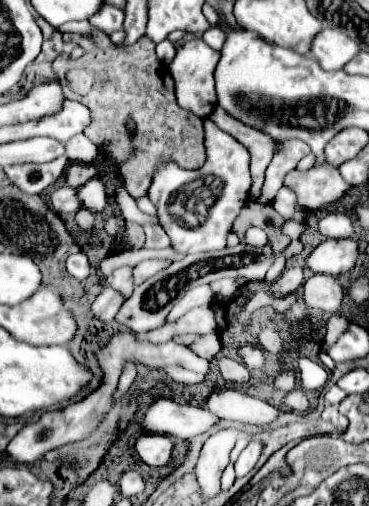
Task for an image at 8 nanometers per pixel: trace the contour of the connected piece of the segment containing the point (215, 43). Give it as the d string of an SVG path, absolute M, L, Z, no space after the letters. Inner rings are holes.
M213 26L213 28L209 28L201 38L203 38L213 50L219 52L219 50L223 48L223 42L225 42L227 36L225 36L225 32L223 32L219 26Z

